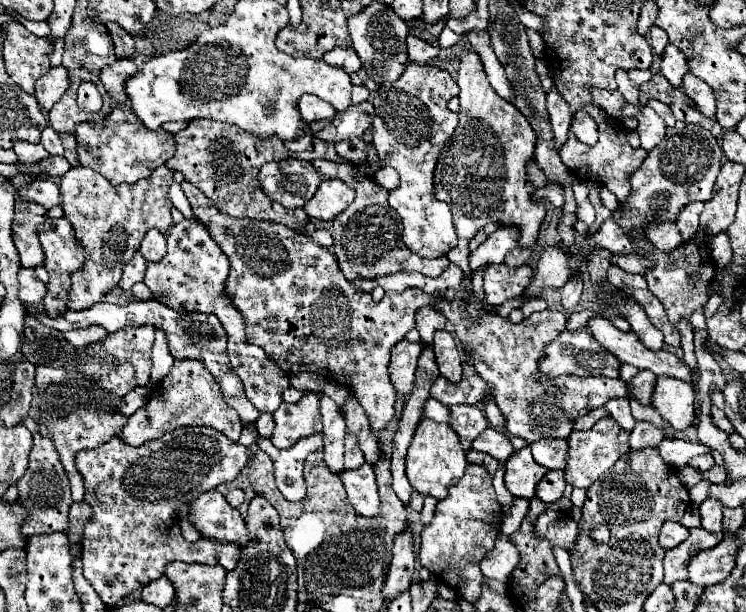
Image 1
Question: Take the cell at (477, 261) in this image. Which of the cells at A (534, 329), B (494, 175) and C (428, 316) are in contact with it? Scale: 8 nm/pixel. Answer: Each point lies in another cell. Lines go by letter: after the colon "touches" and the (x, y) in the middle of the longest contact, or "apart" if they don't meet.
A: apart
B: touches (515, 228)
C: apart

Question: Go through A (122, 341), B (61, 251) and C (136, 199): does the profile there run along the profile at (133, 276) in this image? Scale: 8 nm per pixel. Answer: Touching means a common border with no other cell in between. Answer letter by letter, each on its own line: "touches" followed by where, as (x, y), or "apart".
A: apart
B: apart
C: touches (124, 266)

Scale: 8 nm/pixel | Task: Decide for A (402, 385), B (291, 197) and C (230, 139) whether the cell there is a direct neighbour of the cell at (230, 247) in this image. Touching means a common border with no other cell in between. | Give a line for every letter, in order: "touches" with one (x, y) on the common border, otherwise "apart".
A: touches (389, 365)
B: apart
C: touches (238, 217)

